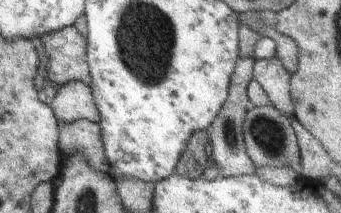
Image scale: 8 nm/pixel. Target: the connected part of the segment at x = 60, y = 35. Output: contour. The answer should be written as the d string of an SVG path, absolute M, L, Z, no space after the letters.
M74 26L42 34L40 39L47 55L46 80L51 81L53 88L59 92L65 83L71 81L90 84L86 39Z

